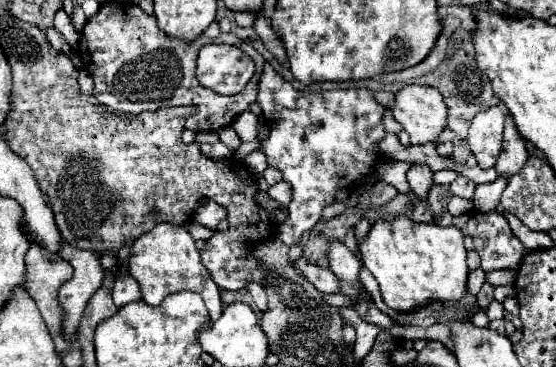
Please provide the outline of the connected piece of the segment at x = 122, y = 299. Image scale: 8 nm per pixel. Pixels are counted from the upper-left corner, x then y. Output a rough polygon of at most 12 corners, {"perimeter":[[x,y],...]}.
{"perimeter":[[120,272],[112,288],[118,308],[142,298],[132,274]]}

